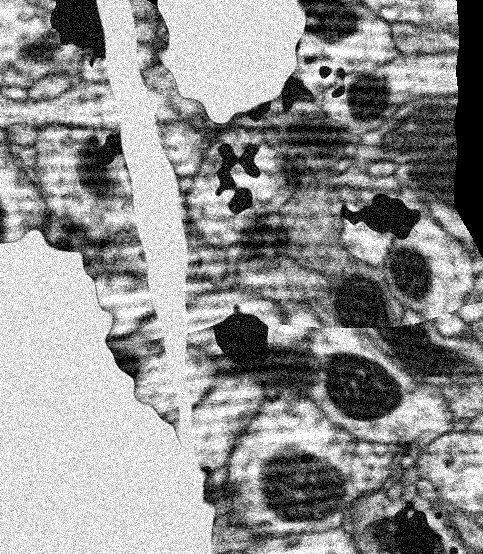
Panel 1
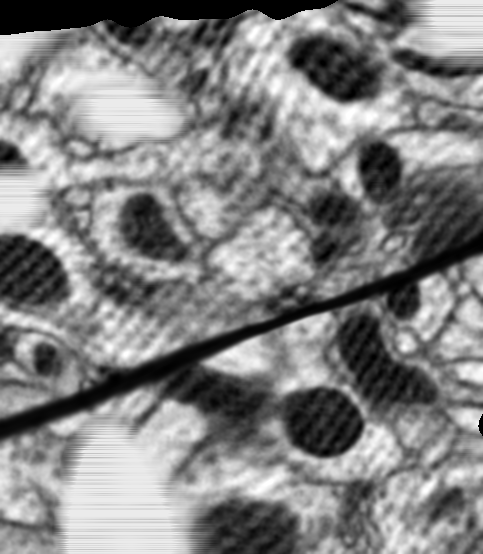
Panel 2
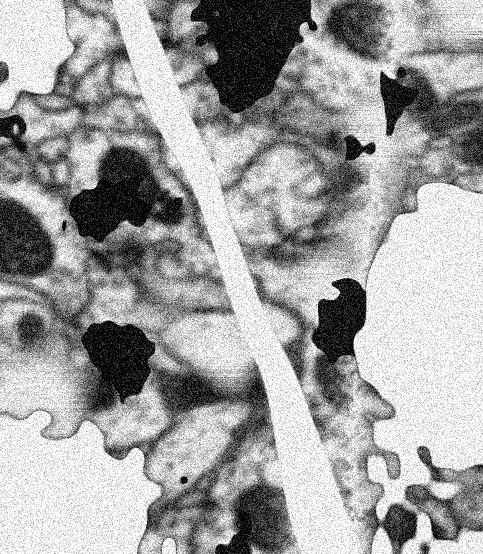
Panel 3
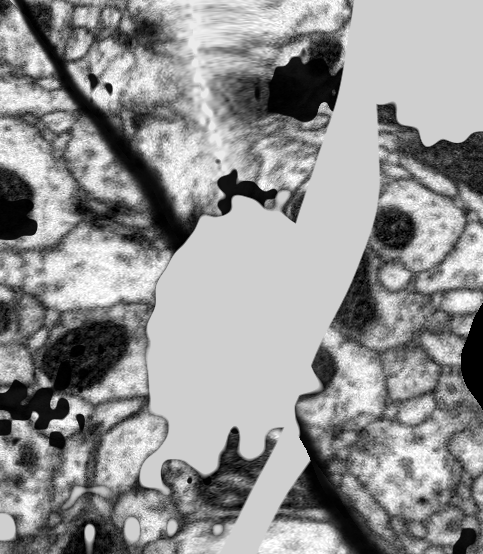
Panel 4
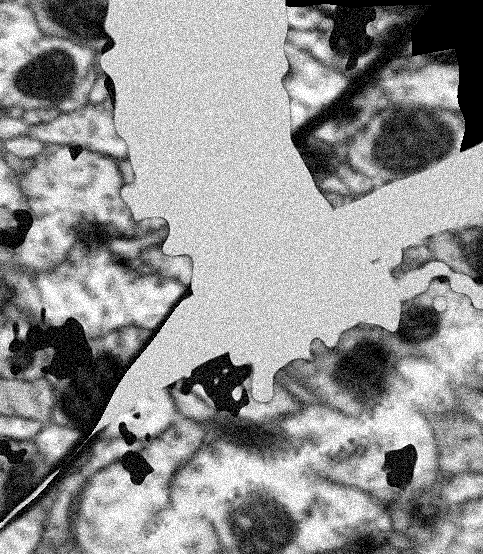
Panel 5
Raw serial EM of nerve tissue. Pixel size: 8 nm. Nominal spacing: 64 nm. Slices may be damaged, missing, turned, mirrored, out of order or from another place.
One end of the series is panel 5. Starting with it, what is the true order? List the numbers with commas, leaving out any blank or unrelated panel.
5, 4, 1, 2, 3

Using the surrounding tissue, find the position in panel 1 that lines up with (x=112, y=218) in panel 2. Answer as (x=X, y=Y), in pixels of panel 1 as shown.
(x=59, y=159)

